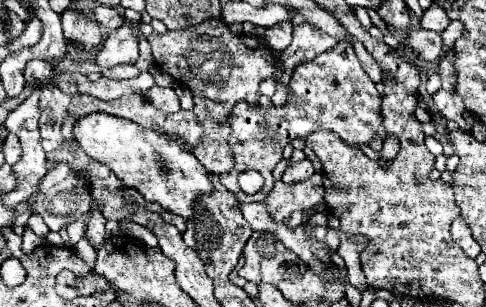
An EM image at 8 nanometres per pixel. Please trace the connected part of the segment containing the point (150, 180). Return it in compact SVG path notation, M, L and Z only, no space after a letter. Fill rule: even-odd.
M104 112L78 118L72 132L80 148L92 156L92 160L110 166L124 186L138 190L146 200L158 202L182 218L192 216L192 204L200 194L212 192L210 172L206 172L190 150L182 148L182 140L158 134L136 122ZM160 160L164 160L164 164L160 164Z

